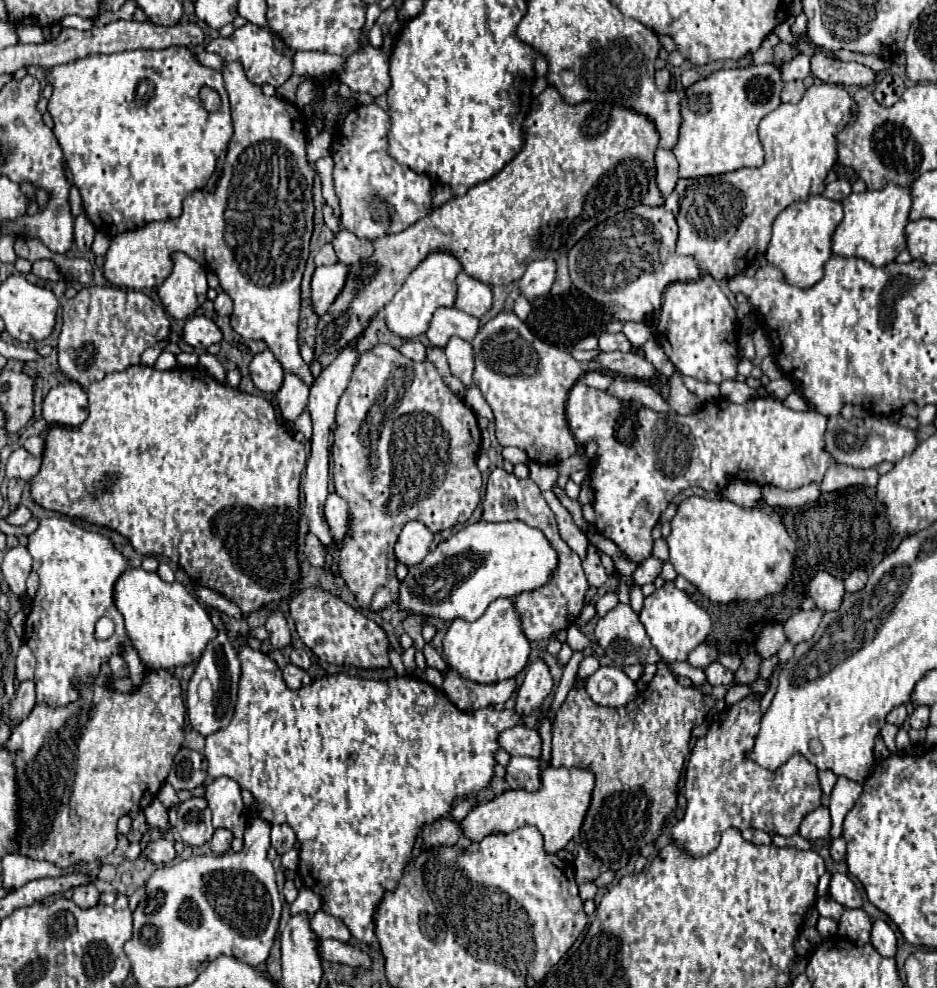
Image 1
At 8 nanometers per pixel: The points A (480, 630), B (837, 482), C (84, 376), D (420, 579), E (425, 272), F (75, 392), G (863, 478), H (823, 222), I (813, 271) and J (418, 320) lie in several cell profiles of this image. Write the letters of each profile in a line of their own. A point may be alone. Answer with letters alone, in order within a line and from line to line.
A
B G
C
D
E J
F
H I

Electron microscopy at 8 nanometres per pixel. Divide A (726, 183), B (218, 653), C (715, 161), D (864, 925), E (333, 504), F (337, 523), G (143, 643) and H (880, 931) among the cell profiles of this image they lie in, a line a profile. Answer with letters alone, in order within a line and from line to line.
A
B
C
D
E F
G
H

